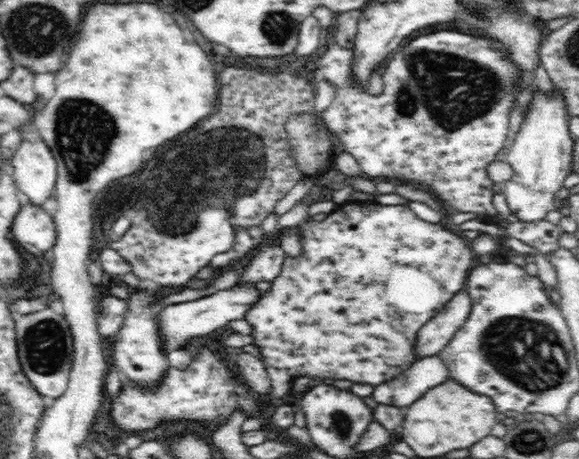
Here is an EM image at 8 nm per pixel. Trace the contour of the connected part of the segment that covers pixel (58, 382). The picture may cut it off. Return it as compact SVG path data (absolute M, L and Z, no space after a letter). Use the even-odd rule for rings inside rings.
M47 307L16 321L16 335L24 375L42 395L60 397L67 388L73 358L73 337L67 319Z

